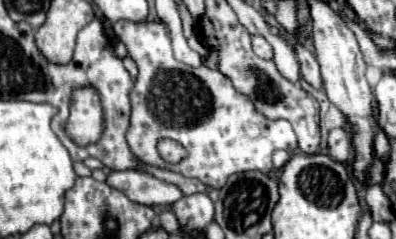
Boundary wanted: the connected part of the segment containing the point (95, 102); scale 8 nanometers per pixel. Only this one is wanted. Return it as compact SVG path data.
M94 87L76 89L72 95L66 133L76 143L94 143L102 135L102 107Z

